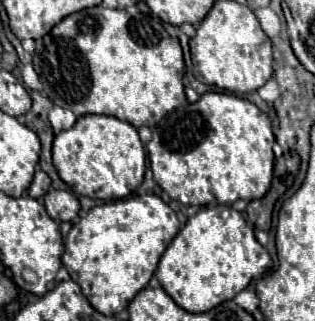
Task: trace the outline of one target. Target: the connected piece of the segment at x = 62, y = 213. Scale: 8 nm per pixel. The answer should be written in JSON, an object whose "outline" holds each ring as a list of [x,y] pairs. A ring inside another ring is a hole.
{"outline":[[[51,188],[43,196],[43,204],[45,204],[49,216],[57,222],[71,222],[79,216],[79,200],[75,194],[67,192],[67,190]]]}

